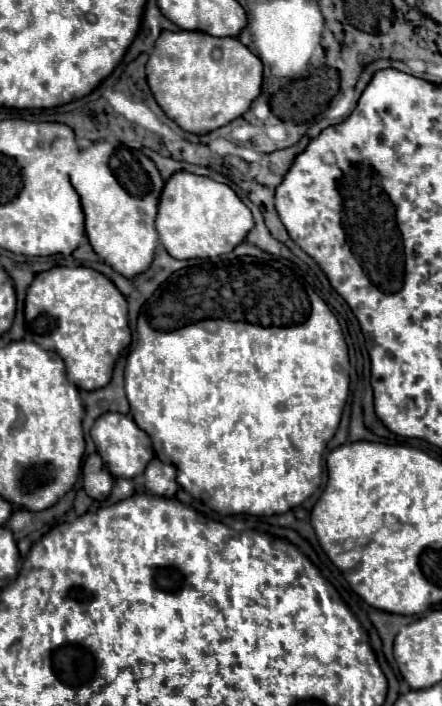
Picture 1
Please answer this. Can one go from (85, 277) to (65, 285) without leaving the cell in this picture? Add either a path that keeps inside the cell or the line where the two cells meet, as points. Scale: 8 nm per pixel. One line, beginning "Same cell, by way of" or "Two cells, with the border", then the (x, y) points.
Same cell, by way of (73, 278)

